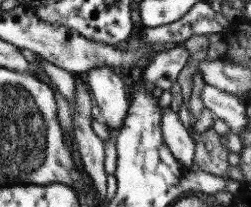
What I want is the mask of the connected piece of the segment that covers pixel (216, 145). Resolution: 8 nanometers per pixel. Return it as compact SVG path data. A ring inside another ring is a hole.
M215 128L204 131L196 140L193 166L202 172L221 177L227 175L231 165L227 159L227 148L223 146Z

